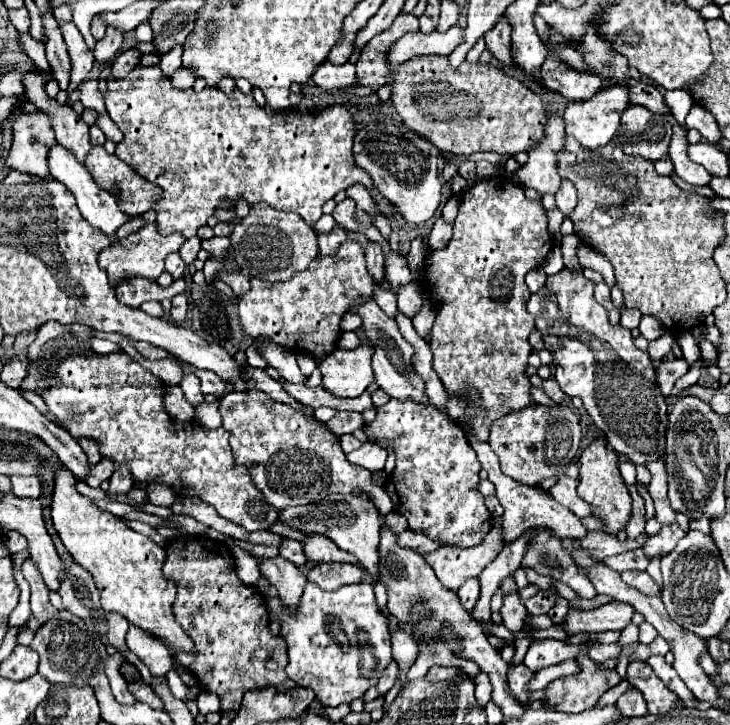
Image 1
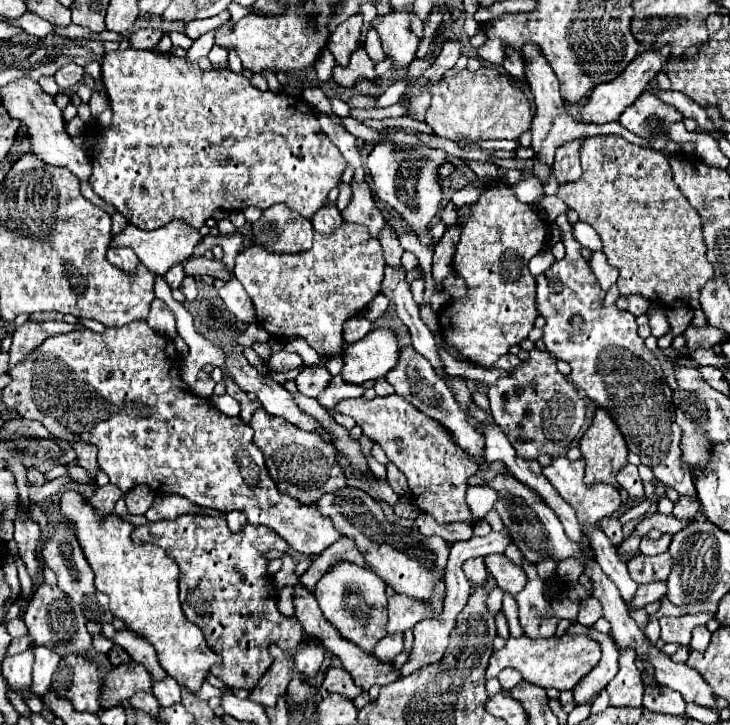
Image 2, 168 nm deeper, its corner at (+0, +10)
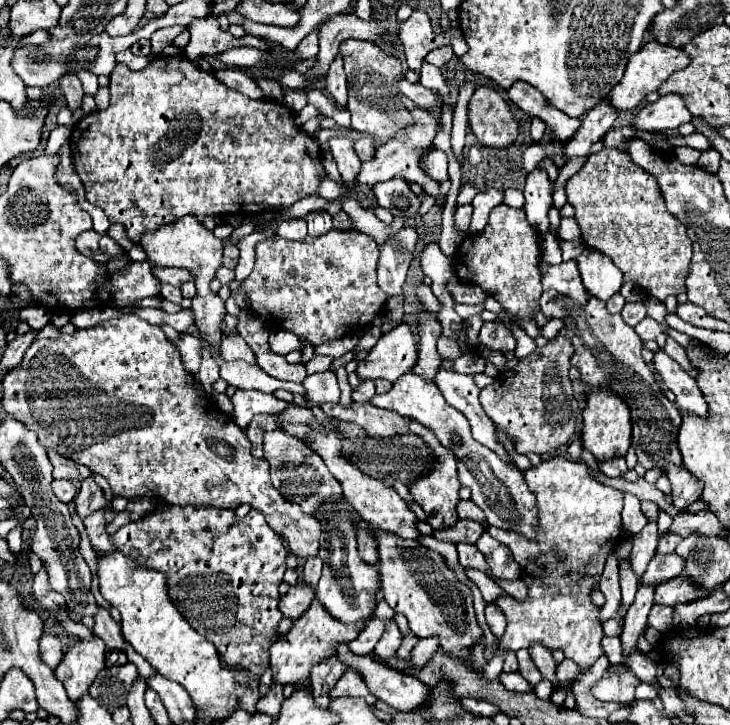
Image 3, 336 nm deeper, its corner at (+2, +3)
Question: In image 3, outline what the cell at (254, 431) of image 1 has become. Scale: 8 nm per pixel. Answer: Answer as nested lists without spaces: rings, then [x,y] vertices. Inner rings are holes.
[[[277,429],[273,433],[265,433],[265,437],[263,437],[263,451],[265,451],[265,459],[271,465],[273,487],[287,501],[297,503],[303,509],[303,513],[313,515],[321,505],[341,499],[341,495],[343,495],[341,493],[341,485],[329,473],[329,469],[323,463],[323,459],[317,453],[313,453],[313,449],[309,449],[299,439],[283,433],[283,429]]]

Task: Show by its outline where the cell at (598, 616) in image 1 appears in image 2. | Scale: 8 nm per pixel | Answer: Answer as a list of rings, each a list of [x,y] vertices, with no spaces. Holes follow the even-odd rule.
[[[665,582],[641,584],[641,586],[637,588],[637,592],[635,592],[635,596],[631,598],[629,606],[637,610],[637,608],[643,608],[645,604],[649,604],[649,602],[657,602],[657,600],[661,600],[661,598],[663,598],[665,590],[667,590],[667,584],[665,584]]]

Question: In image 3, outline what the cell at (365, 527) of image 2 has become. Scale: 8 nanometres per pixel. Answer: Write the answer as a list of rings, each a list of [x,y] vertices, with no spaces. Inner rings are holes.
[[[377,533],[379,575],[383,599],[409,621],[417,637],[439,637],[439,647],[455,659],[469,659],[471,647],[483,637],[473,611],[471,589],[457,581],[445,559],[417,541],[401,541],[391,533]]]

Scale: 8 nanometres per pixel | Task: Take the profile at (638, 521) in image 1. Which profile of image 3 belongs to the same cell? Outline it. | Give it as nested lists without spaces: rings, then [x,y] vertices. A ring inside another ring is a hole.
[[[613,457],[607,461],[599,461],[599,471],[605,473],[607,477],[621,477],[627,471],[625,457]]]

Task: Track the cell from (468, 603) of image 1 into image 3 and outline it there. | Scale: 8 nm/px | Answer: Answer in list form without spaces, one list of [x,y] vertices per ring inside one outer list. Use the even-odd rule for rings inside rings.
[[[459,541],[457,543],[457,551],[459,551],[459,561],[463,567],[475,567],[479,571],[487,571],[487,563],[483,553],[477,549],[475,543],[465,543]]]

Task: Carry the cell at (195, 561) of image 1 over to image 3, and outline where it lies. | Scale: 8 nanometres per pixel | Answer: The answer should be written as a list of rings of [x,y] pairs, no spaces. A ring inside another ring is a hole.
[[[171,505],[161,511],[151,511],[135,523],[127,523],[117,533],[109,535],[109,541],[139,567],[165,575],[171,603],[197,633],[205,635],[217,647],[223,663],[231,667],[241,665],[251,675],[261,675],[267,669],[269,647],[271,641],[277,639],[275,629],[281,621],[277,589],[287,569],[287,549],[283,539],[267,525],[261,511],[249,511],[243,519],[237,519],[233,509]]]

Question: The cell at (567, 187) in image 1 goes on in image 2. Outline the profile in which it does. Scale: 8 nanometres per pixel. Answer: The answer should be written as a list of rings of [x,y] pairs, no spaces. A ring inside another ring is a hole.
[[[581,138],[575,142],[567,142],[567,146],[561,146],[555,154],[555,166],[551,168],[559,184],[575,182],[581,178],[581,164],[579,164],[579,146]]]

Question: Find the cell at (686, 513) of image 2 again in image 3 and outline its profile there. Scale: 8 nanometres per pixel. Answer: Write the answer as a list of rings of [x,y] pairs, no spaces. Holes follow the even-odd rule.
[[[667,465],[665,475],[671,483],[671,497],[677,509],[683,509],[685,505],[701,497],[703,483],[697,477],[693,477],[683,465]]]

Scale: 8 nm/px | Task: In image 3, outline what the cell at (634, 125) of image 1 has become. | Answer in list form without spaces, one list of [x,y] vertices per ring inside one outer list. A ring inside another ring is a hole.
[[[677,93],[659,97],[655,103],[647,103],[633,121],[635,129],[645,131],[667,131],[677,129],[681,123],[691,121],[691,113],[685,105],[685,99]]]

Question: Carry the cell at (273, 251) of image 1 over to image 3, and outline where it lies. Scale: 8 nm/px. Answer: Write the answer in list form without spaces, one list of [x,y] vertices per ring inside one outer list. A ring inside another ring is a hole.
[[[283,219],[277,223],[277,235],[289,241],[303,241],[307,237],[305,219]]]

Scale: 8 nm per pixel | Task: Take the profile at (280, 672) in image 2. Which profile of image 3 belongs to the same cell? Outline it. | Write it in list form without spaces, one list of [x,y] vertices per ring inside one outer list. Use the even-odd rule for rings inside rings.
[[[317,599],[311,603],[311,607],[293,621],[291,629],[285,635],[279,635],[273,645],[271,645],[271,671],[273,671],[273,679],[281,685],[299,685],[303,683],[313,665],[321,663],[325,657],[331,657],[337,653],[337,645],[339,643],[349,643],[353,639],[357,639],[357,633],[361,633],[361,629],[367,625],[367,621],[359,621],[359,623],[341,623],[337,621]]]

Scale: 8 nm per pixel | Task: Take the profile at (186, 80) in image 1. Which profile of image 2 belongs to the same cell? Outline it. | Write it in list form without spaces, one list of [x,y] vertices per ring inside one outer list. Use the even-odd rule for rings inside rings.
[[[207,32],[207,34],[203,34],[201,38],[197,38],[195,44],[187,50],[185,60],[187,60],[187,62],[197,62],[199,58],[207,56],[209,50],[213,48],[213,34],[215,34],[215,32]]]

